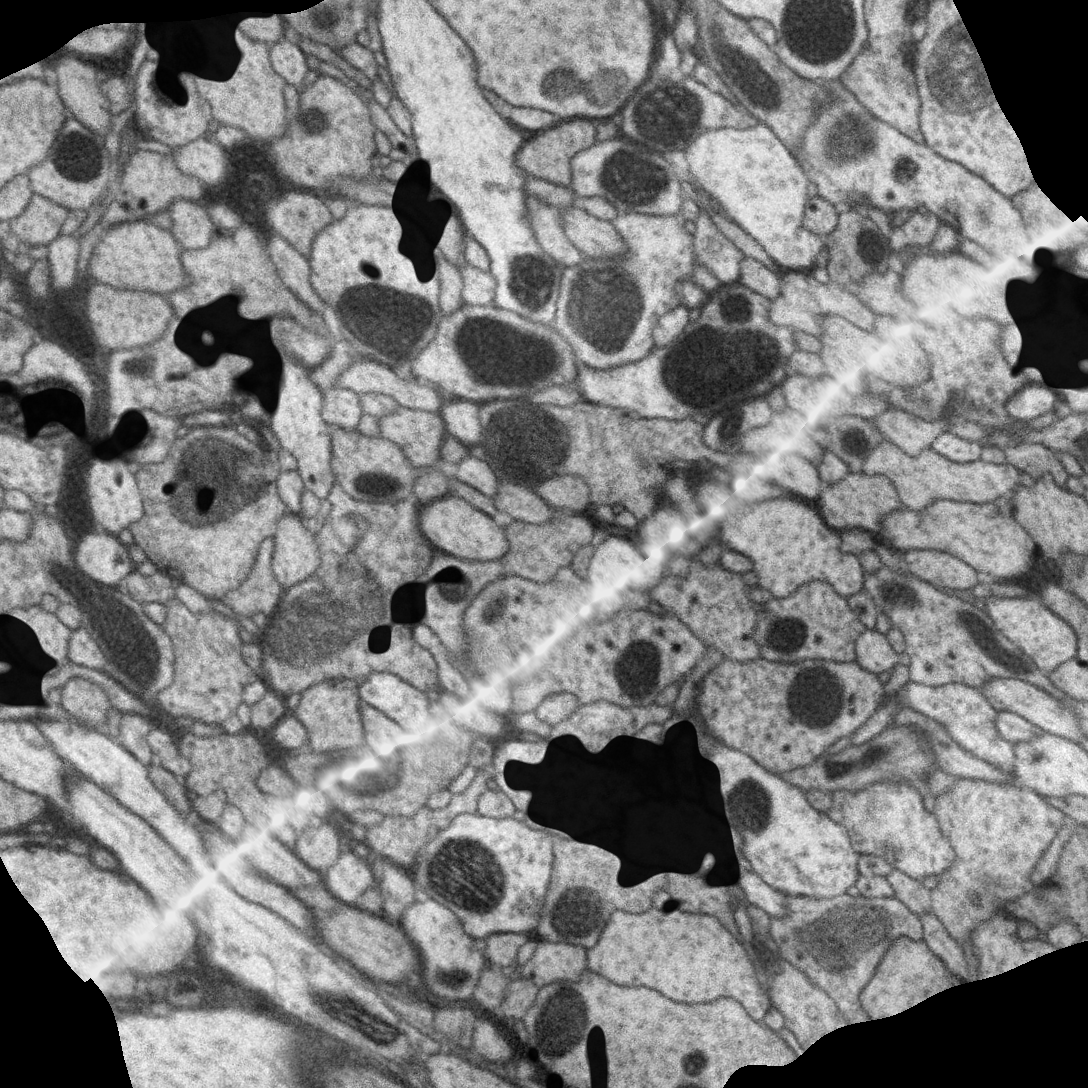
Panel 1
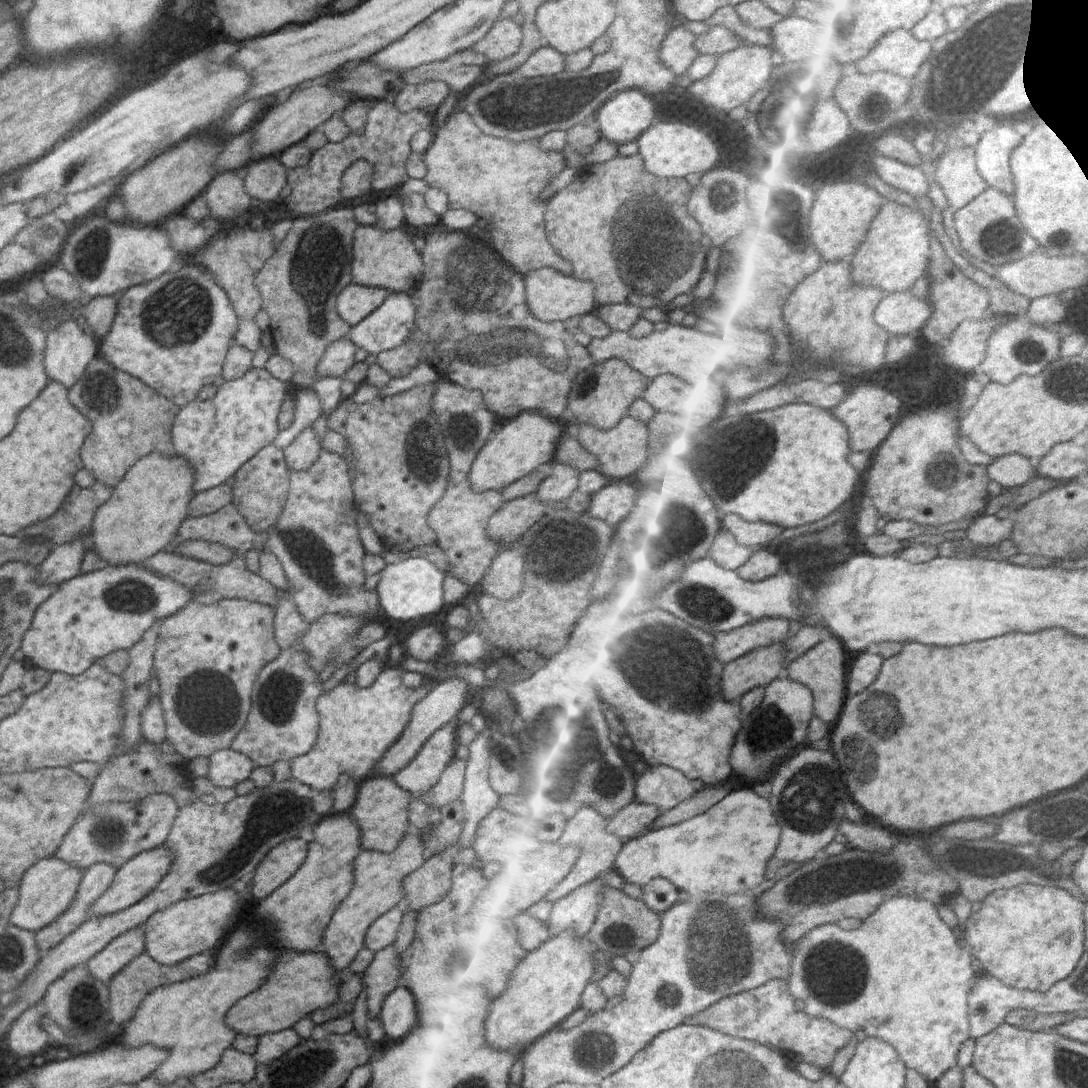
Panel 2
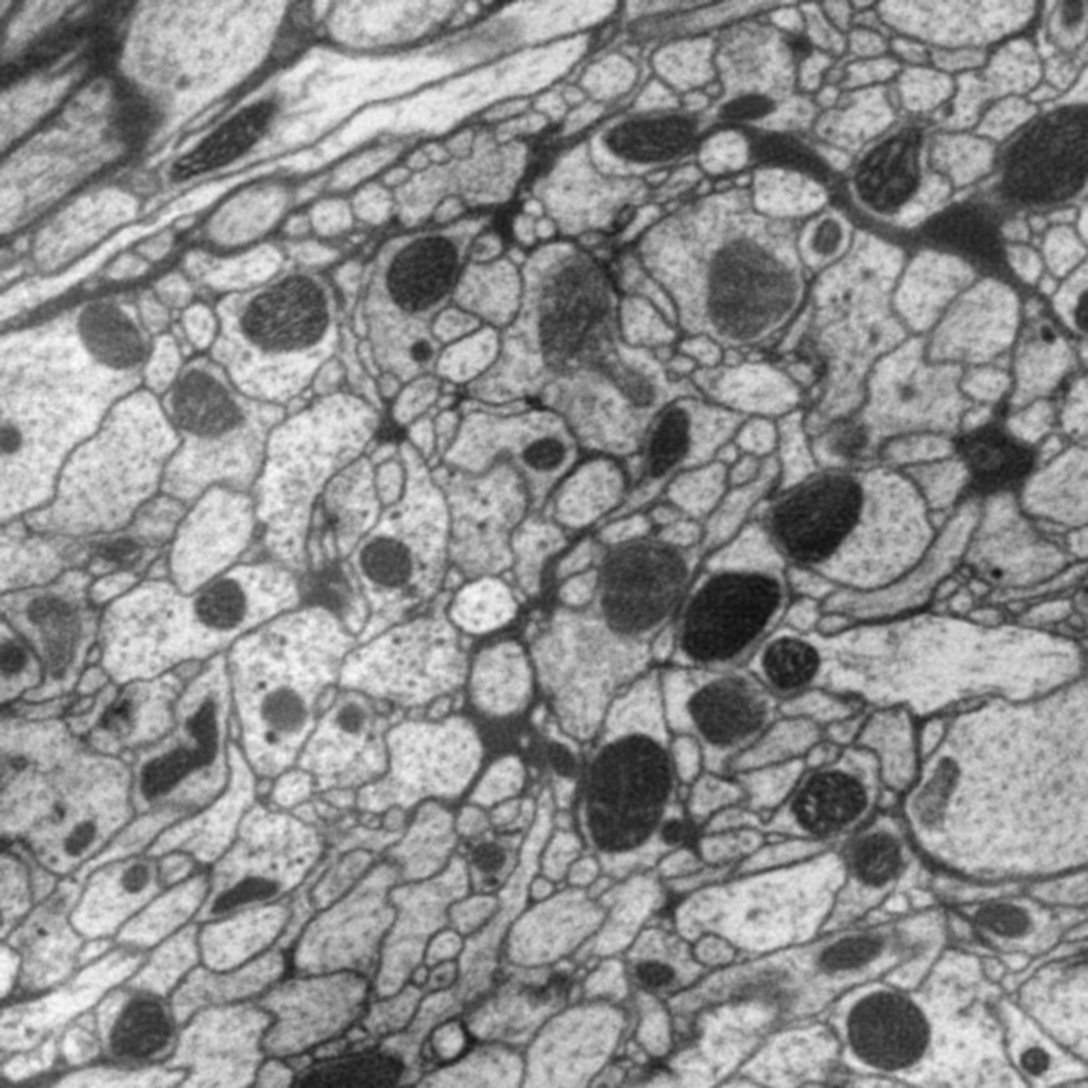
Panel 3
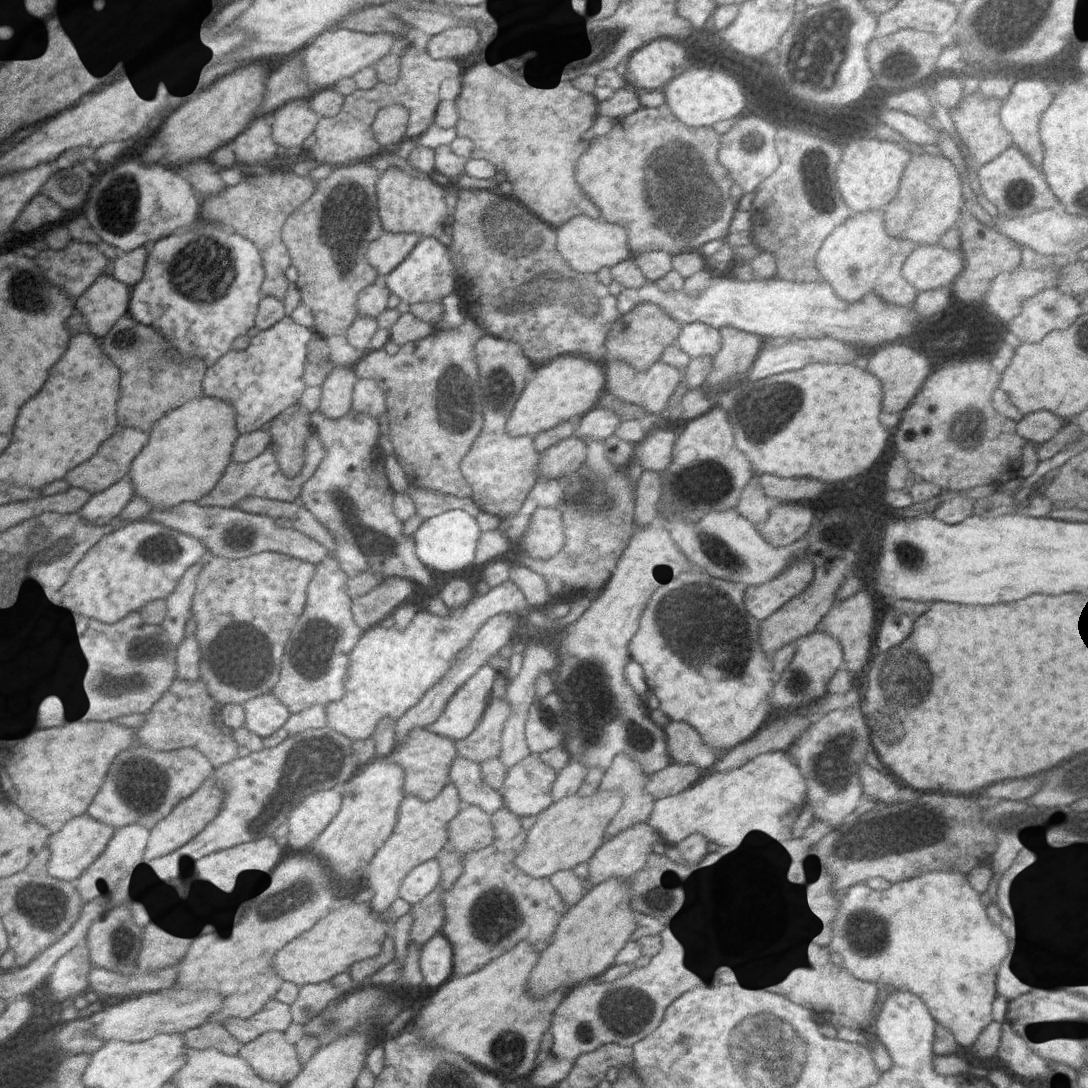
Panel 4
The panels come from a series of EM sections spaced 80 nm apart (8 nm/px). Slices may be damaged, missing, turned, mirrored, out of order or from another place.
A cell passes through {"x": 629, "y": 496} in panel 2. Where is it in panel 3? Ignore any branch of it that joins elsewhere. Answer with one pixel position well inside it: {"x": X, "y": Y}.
{"x": 684, "y": 533}

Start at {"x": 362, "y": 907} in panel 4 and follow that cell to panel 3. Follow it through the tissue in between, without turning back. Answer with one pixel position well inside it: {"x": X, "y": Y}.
{"x": 308, "y": 1010}

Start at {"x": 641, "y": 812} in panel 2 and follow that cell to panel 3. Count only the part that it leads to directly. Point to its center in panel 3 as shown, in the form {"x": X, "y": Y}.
{"x": 685, "y": 862}

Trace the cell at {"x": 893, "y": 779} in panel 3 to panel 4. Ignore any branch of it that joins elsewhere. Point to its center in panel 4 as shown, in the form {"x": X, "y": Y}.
{"x": 851, "y": 621}

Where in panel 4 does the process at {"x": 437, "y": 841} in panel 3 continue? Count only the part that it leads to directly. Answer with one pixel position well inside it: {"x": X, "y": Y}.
{"x": 428, "y": 758}

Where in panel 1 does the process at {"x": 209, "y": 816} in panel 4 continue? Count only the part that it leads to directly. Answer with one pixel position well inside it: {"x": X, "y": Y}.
{"x": 1052, "y": 715}

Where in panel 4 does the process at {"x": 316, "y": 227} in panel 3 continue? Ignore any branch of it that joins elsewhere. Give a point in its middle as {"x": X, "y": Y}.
{"x": 255, "y": 145}

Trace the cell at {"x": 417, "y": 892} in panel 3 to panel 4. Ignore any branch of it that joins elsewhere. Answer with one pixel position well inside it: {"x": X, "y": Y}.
{"x": 423, "y": 827}

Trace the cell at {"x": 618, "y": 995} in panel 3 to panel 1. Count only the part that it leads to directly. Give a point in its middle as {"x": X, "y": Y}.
{"x": 881, "y": 293}

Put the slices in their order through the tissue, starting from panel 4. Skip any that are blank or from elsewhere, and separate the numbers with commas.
4, 2, 1, 3

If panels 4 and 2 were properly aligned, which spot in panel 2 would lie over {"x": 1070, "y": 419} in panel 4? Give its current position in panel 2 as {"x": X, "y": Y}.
{"x": 1043, "y": 460}

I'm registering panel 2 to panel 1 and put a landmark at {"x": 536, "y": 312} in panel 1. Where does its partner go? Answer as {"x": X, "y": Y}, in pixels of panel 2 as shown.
{"x": 681, "y": 601}

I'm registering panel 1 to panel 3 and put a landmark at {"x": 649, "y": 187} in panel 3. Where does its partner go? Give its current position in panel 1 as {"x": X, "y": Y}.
{"x": 171, "y": 615}

